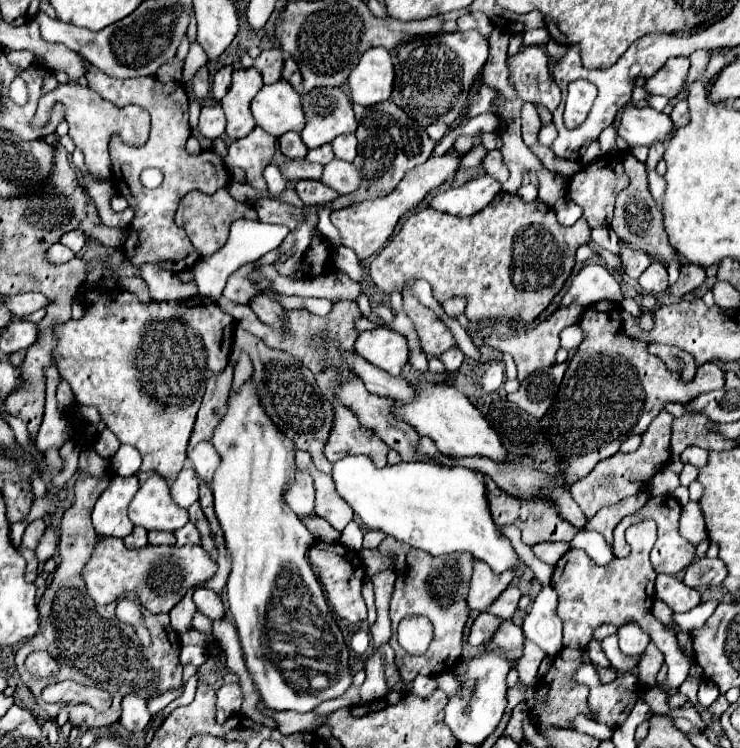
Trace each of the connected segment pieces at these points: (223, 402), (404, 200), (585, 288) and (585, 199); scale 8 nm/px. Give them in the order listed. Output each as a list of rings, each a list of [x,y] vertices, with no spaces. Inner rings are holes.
[[[227,367],[221,375],[213,375],[213,379],[209,379],[203,403],[197,413],[195,429],[191,433],[189,449],[193,449],[199,441],[211,441],[215,427],[221,423],[221,411],[227,411],[231,379],[233,379],[231,367]]]
[[[447,151],[445,155],[431,155],[423,165],[415,167],[413,171],[407,171],[393,193],[389,193],[381,199],[365,201],[361,205],[351,205],[345,211],[331,213],[331,223],[337,227],[337,231],[343,231],[343,245],[353,249],[361,261],[367,259],[369,255],[373,255],[375,251],[379,251],[391,237],[397,221],[407,211],[415,209],[431,191],[435,191],[445,181],[451,181],[455,177],[461,157],[463,157],[463,153],[459,153],[459,151]]]
[[[585,265],[579,275],[573,279],[571,289],[565,293],[561,307],[567,307],[571,303],[581,303],[585,307],[599,303],[599,301],[613,301],[621,303],[623,295],[619,289],[619,283],[615,277],[601,265]]]
[[[611,155],[603,161],[585,165],[581,171],[577,171],[569,181],[567,195],[571,201],[575,201],[583,209],[583,217],[587,219],[587,223],[591,227],[603,227],[613,217],[613,203],[615,203],[615,197],[619,193],[619,187],[625,189],[625,185],[629,185],[627,181],[629,181],[629,177],[623,171],[621,159]]]

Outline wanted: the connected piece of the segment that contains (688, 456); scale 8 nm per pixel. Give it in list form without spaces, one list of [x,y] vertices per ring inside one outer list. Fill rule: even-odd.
[[[689,447],[689,449],[685,449],[681,453],[681,461],[683,463],[691,463],[697,469],[701,469],[701,467],[707,465],[707,457],[709,457],[709,453],[705,449],[699,449],[699,447]]]

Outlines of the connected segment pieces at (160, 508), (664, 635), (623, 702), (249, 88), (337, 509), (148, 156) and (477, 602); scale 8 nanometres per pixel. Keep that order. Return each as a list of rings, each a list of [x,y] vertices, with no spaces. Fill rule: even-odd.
[[[153,473],[131,499],[129,519],[133,525],[141,525],[147,531],[177,531],[189,521],[187,509],[175,505],[167,481],[157,473]]]
[[[641,521],[631,525],[625,532],[625,539],[631,545],[631,553],[625,559],[613,559],[605,567],[599,567],[585,551],[569,549],[555,565],[551,587],[559,595],[557,615],[563,621],[563,645],[565,647],[579,647],[585,649],[593,637],[593,631],[603,623],[613,623],[617,627],[625,623],[639,623],[645,629],[657,649],[665,655],[665,663],[669,667],[667,685],[679,687],[691,667],[691,661],[681,653],[677,645],[676,632],[663,625],[651,615],[653,595],[655,595],[655,569],[649,561],[649,551],[657,539],[657,525],[653,521]]]
[[[623,673],[609,685],[591,689],[589,707],[595,713],[595,721],[613,727],[623,725],[637,699],[643,697],[643,689],[635,673]]]
[[[255,67],[233,71],[233,83],[229,87],[229,93],[221,99],[221,107],[227,117],[225,133],[229,139],[241,139],[253,131],[255,121],[251,117],[249,103],[261,87],[263,79]]]
[[[297,451],[297,465],[307,469],[315,481],[315,513],[335,525],[337,531],[343,531],[353,520],[354,514],[345,500],[337,495],[333,479],[313,465],[311,455],[307,451]]]
[[[89,65],[87,81],[93,91],[97,91],[103,99],[111,101],[117,107],[139,105],[151,115],[151,137],[141,147],[127,147],[117,137],[109,143],[113,175],[111,181],[121,193],[129,207],[135,209],[135,217],[129,223],[127,239],[123,243],[123,255],[133,267],[141,267],[143,263],[157,263],[171,273],[181,273],[193,269],[199,253],[191,245],[185,231],[181,231],[173,223],[175,207],[187,191],[199,189],[205,193],[215,193],[219,189],[219,169],[221,169],[221,187],[227,187],[229,173],[221,163],[221,157],[215,151],[201,151],[199,155],[189,155],[185,143],[189,139],[189,97],[181,83],[161,83],[155,77],[139,77],[139,79],[115,79],[101,73],[97,67]],[[155,167],[163,173],[163,185],[157,189],[145,189],[139,183],[139,175],[143,169]]]
[[[473,561],[473,577],[469,581],[469,591],[467,591],[467,605],[469,609],[483,613],[487,607],[509,587],[513,581],[515,571],[503,571],[503,573],[493,573],[487,563]]]

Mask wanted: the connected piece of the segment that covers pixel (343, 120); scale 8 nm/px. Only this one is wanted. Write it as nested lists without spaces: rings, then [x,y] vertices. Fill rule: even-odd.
[[[315,87],[303,95],[303,113],[307,119],[301,139],[309,149],[331,143],[337,135],[355,133],[357,121],[351,99],[341,87]]]

